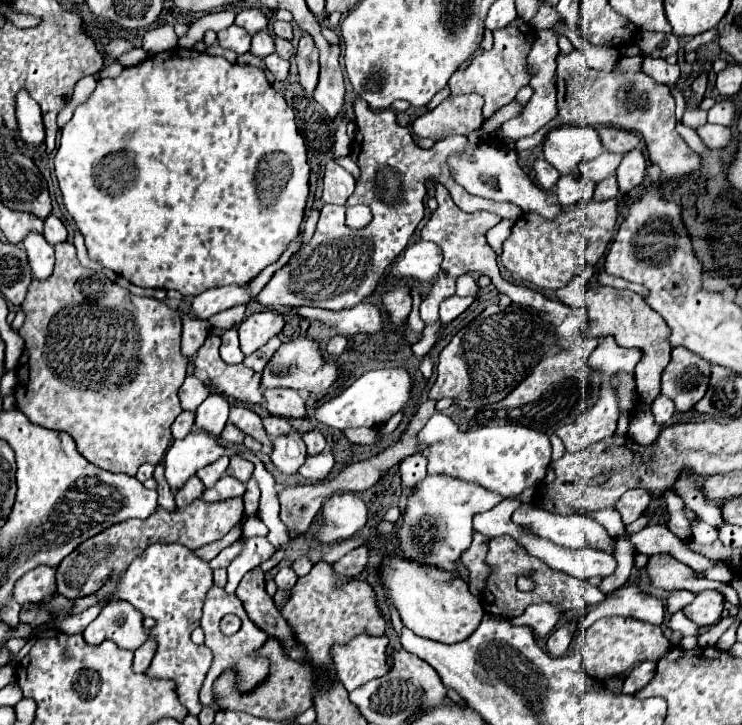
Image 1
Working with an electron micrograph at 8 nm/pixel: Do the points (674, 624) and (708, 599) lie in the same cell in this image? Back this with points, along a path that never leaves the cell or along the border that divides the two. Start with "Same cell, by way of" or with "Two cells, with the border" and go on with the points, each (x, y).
Two cells, with the border (682, 610), (684, 612), (684, 615), (687, 618), (689, 618), (689, 620), (692, 620), (695, 624), (697, 624), (697, 626), (700, 628)

